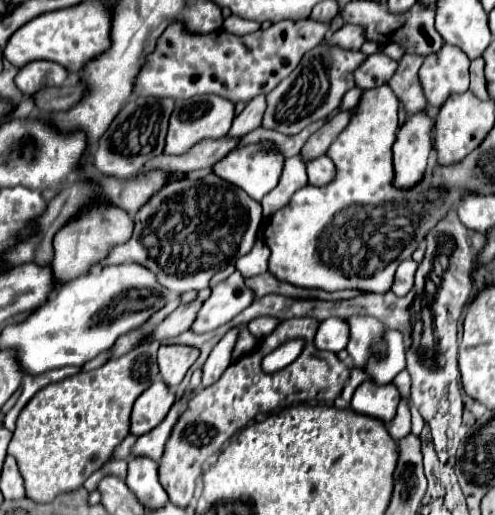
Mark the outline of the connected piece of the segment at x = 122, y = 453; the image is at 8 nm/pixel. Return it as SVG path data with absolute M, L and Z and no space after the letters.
M127 435L125 437L125 441L115 449L115 453L113 453L113 457L115 459L129 459L131 457L131 453L129 453L129 449L133 449L133 441L137 441L137 437L133 437L133 435Z

